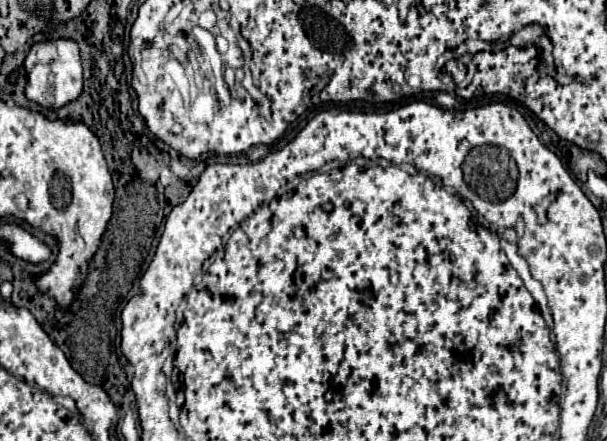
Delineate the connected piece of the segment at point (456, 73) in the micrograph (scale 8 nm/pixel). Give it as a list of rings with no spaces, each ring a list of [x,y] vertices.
[[[448,61],[444,67],[443,72],[448,73],[456,84],[462,82],[467,73],[466,67],[460,62]]]

